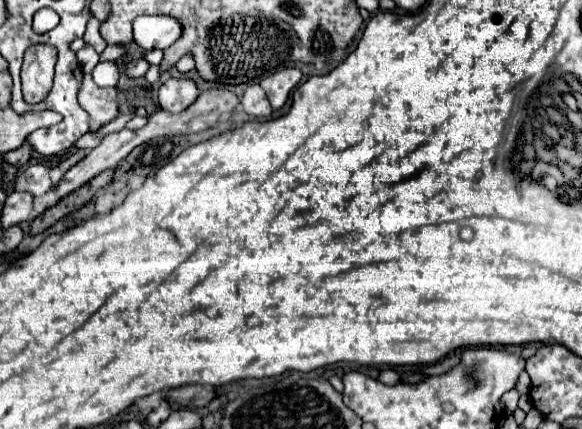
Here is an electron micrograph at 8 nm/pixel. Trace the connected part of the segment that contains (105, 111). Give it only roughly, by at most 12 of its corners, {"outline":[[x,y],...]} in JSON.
{"outline":[[84,75],[80,105],[90,113],[92,131],[118,113],[116,87],[98,87]]}

